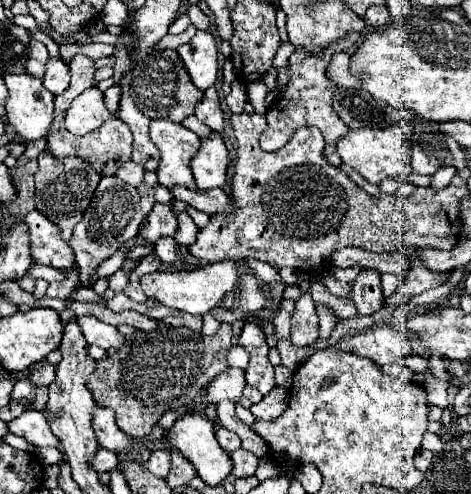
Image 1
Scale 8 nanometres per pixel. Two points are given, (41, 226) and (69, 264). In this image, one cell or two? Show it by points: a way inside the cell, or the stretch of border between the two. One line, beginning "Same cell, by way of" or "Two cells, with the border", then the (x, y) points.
Same cell, by way of (54, 243)

